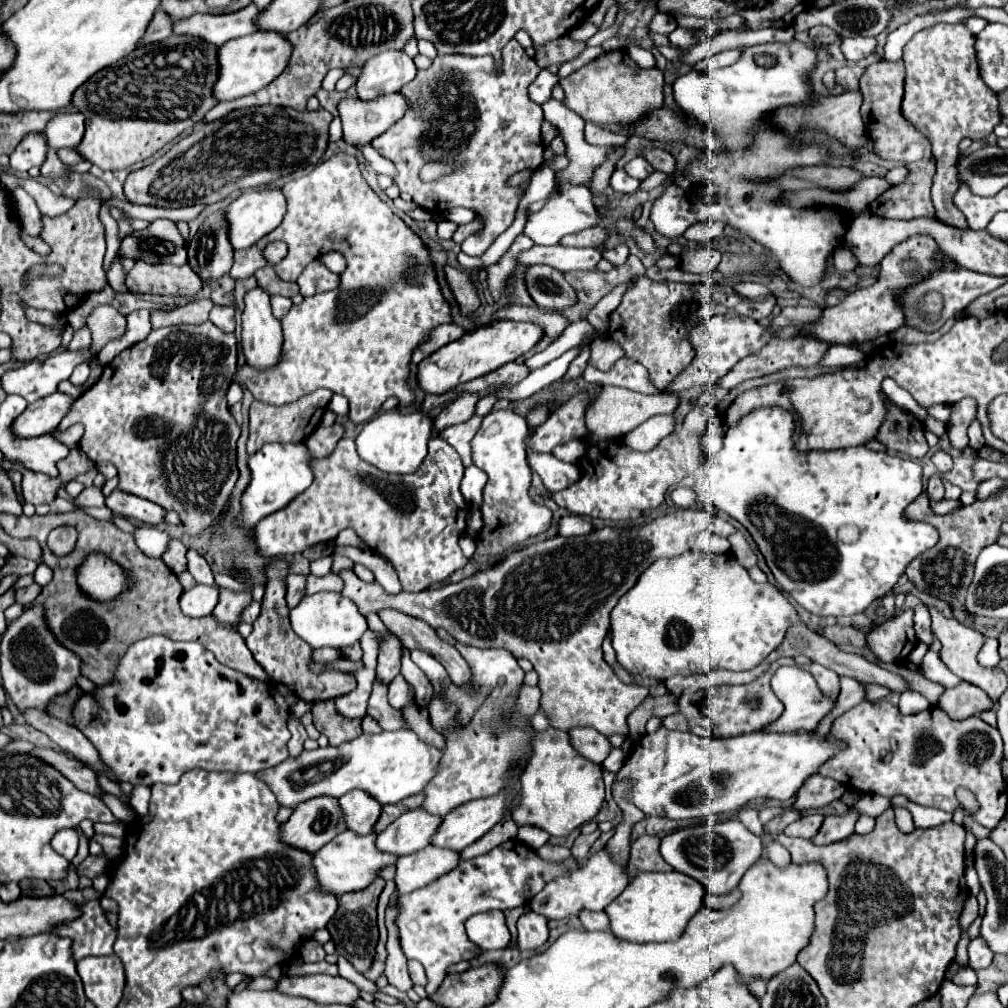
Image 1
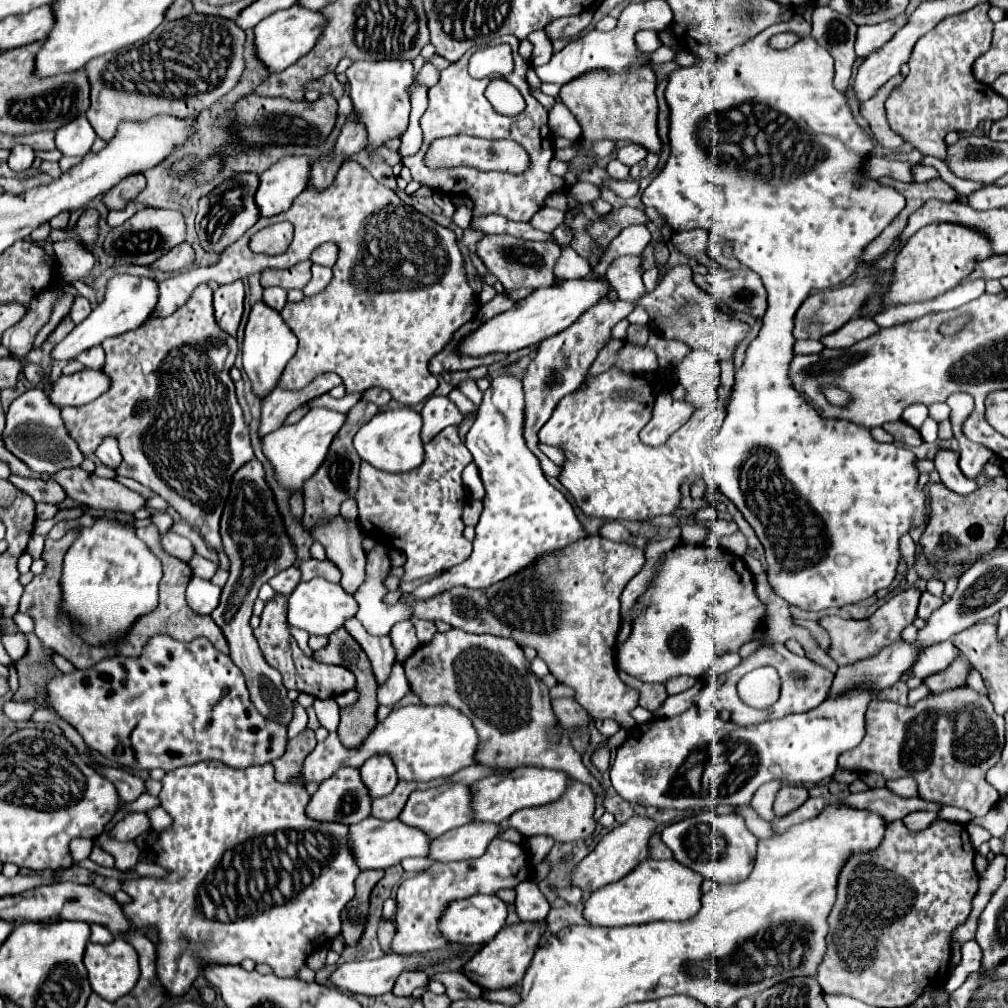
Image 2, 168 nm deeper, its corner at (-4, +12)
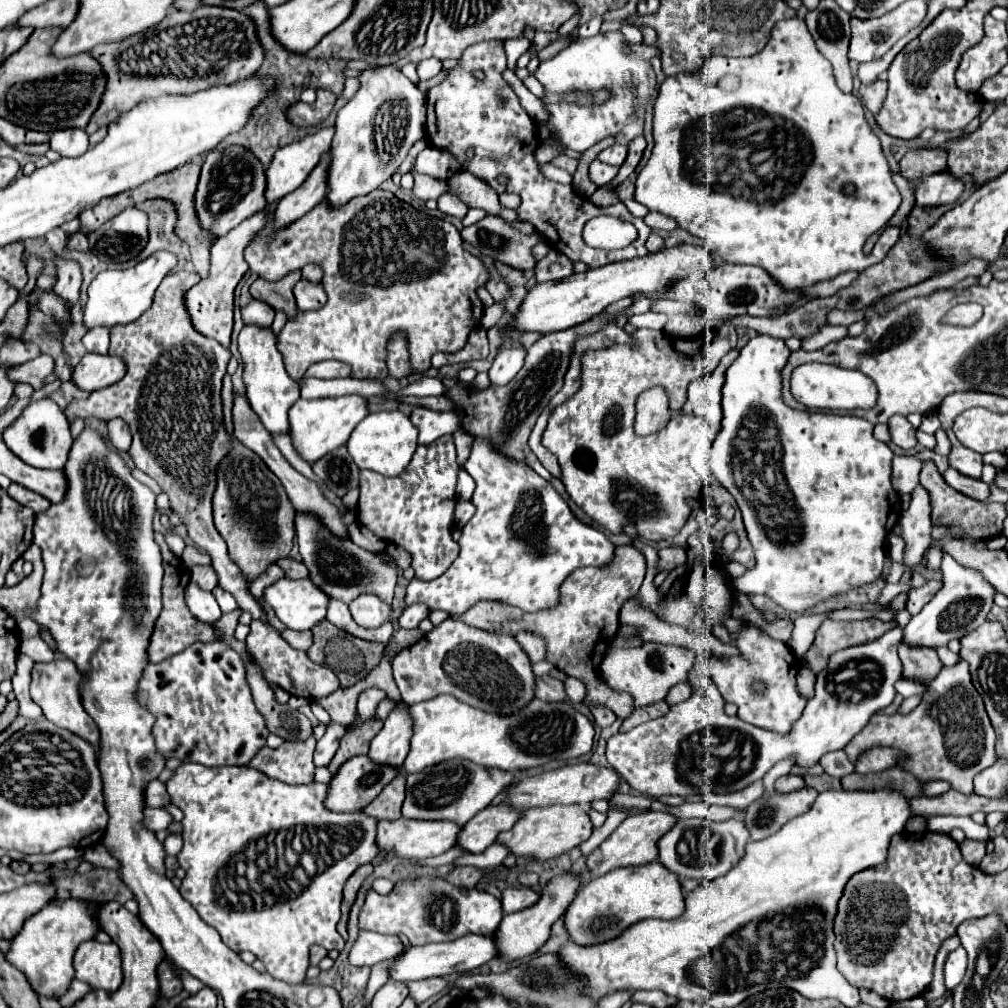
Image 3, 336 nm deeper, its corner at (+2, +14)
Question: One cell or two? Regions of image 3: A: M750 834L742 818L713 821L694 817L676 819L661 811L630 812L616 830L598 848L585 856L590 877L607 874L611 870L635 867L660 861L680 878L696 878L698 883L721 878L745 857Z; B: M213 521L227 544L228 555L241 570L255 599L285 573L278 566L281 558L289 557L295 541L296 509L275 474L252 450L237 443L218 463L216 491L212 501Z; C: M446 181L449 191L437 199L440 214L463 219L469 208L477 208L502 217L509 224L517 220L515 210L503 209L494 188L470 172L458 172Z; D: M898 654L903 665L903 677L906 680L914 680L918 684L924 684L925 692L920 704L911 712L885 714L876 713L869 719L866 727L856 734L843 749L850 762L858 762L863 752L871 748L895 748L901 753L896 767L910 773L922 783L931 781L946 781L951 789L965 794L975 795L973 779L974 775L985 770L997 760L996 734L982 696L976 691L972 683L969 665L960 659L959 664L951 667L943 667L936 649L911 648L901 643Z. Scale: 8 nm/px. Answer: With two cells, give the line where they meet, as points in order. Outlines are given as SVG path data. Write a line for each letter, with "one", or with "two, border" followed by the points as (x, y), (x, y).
A: two, border (677, 819), (656, 842), (658, 848), (657, 860)
B: two, border (276, 563), (271, 564), (248, 586)
C: two, border (448, 192), (454, 193), (469, 207)
D: two, border (943, 667), (934, 678), (926, 688)

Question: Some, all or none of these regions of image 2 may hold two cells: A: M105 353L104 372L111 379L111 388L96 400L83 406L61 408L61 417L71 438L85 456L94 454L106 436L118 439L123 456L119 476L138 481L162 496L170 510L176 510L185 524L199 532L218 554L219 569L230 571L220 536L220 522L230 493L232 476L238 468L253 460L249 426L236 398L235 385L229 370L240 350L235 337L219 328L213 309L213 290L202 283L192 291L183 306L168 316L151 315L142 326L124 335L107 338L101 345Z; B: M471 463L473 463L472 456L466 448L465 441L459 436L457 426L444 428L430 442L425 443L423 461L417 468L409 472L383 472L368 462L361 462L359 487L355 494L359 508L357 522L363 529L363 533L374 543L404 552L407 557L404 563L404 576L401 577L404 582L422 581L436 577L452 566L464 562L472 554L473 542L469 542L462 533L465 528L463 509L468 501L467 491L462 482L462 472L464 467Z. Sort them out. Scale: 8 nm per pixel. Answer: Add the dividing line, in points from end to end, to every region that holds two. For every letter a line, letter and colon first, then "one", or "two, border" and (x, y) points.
A: one
B: one

